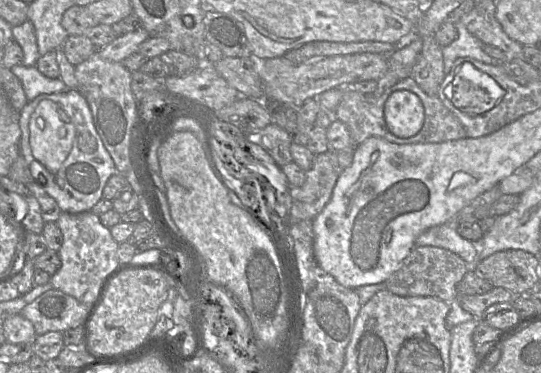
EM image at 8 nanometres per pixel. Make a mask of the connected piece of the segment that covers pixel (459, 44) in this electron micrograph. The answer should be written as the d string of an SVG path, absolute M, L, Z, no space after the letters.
M461 21L455 26L458 37L451 44L442 47L445 75L450 73L455 62L460 58L472 58L484 64L498 63L484 52L483 43L469 32Z

